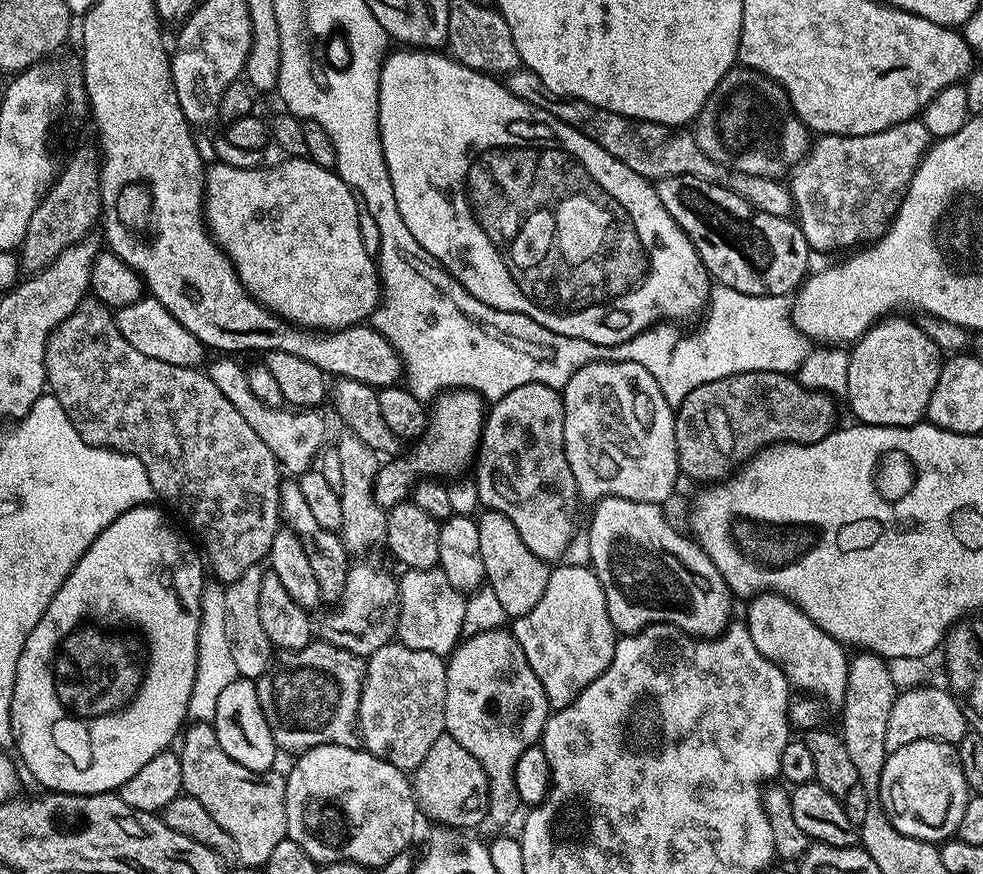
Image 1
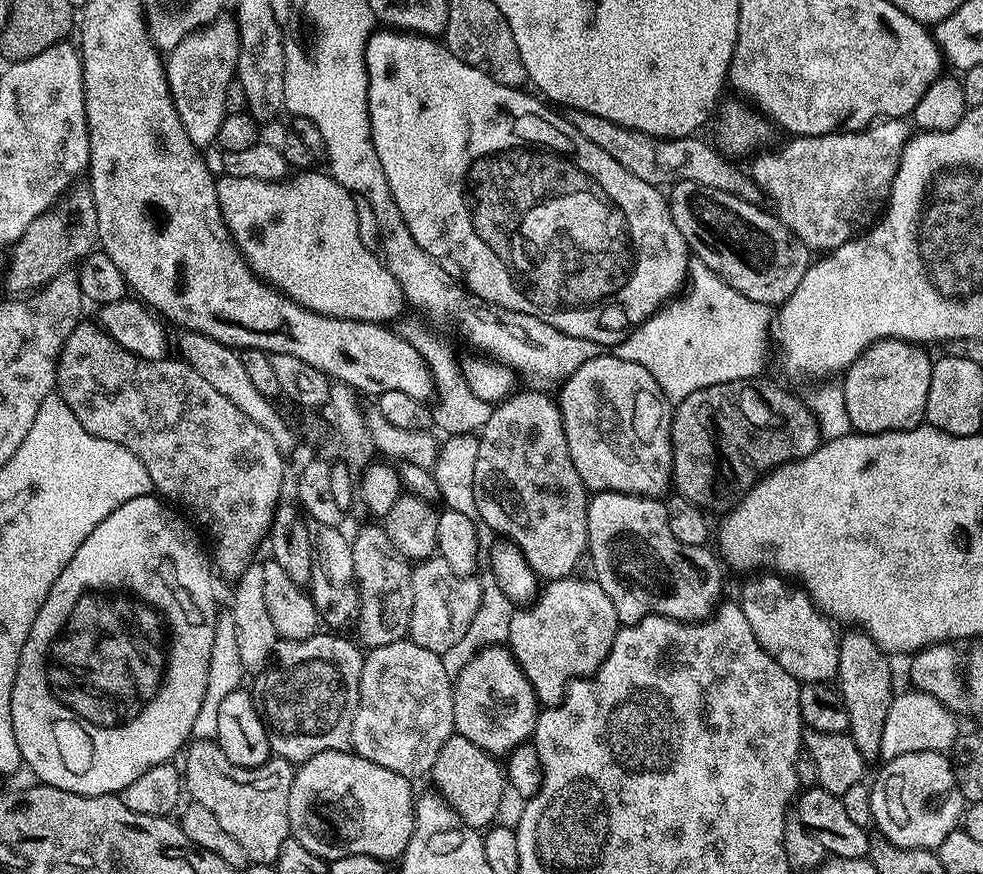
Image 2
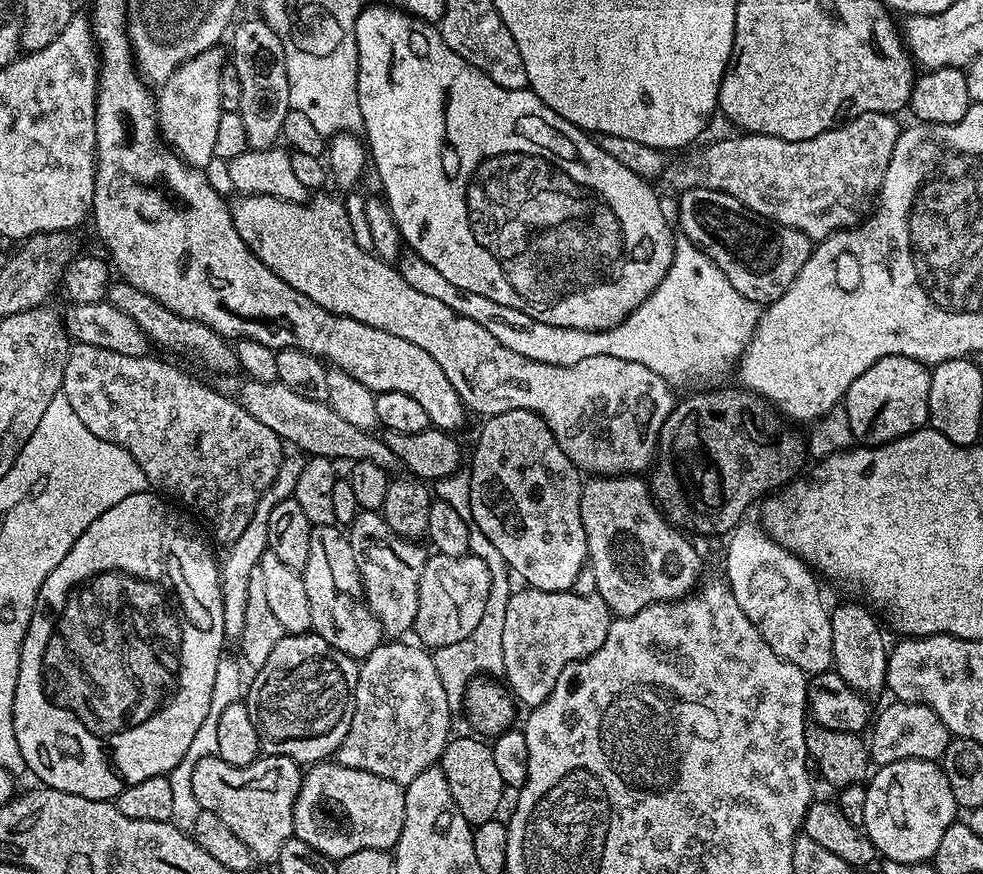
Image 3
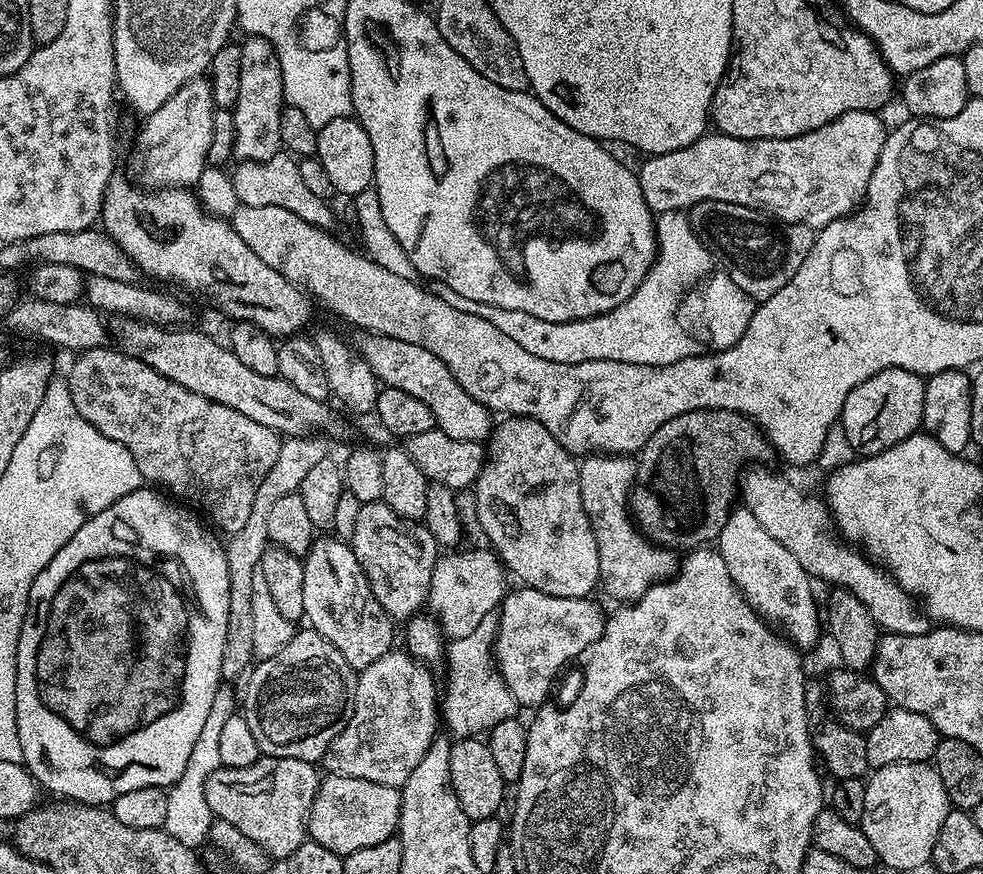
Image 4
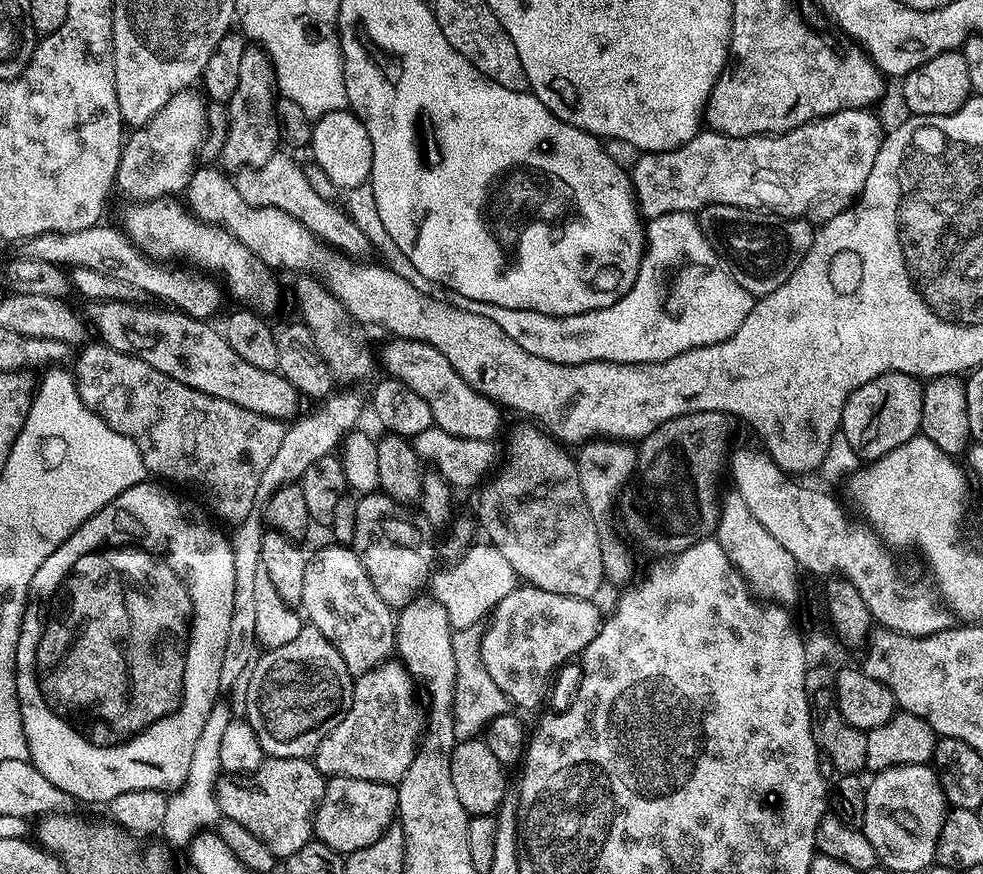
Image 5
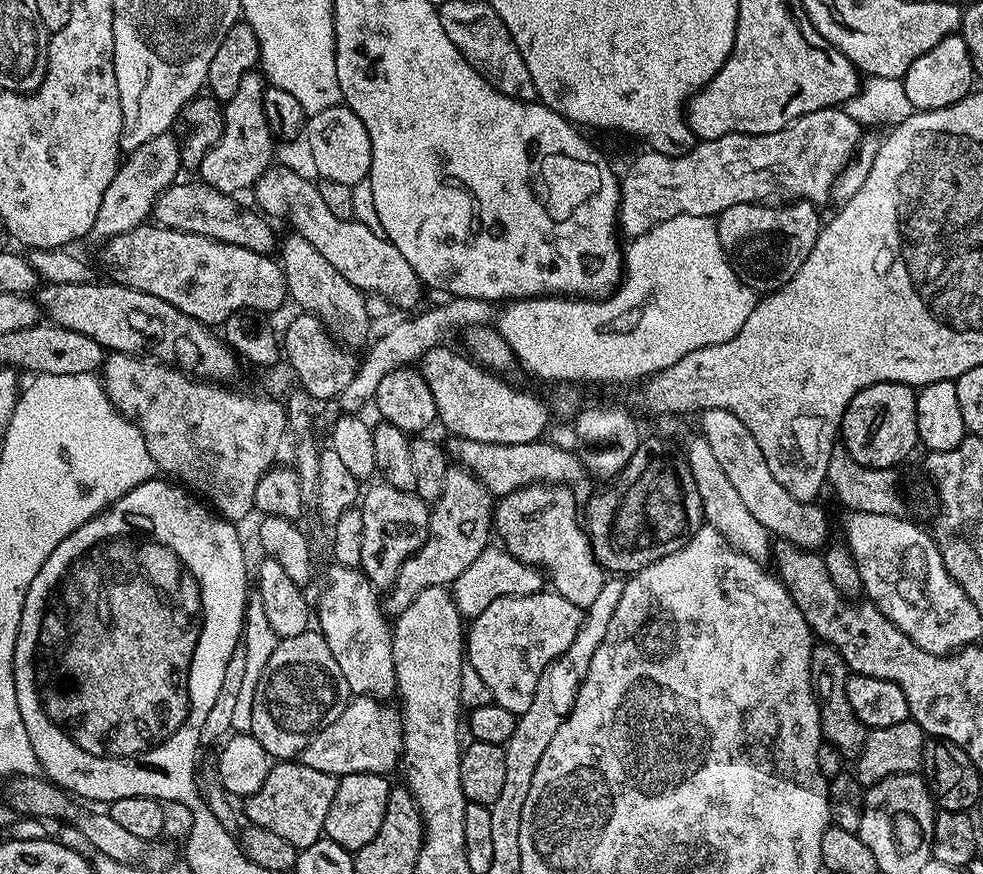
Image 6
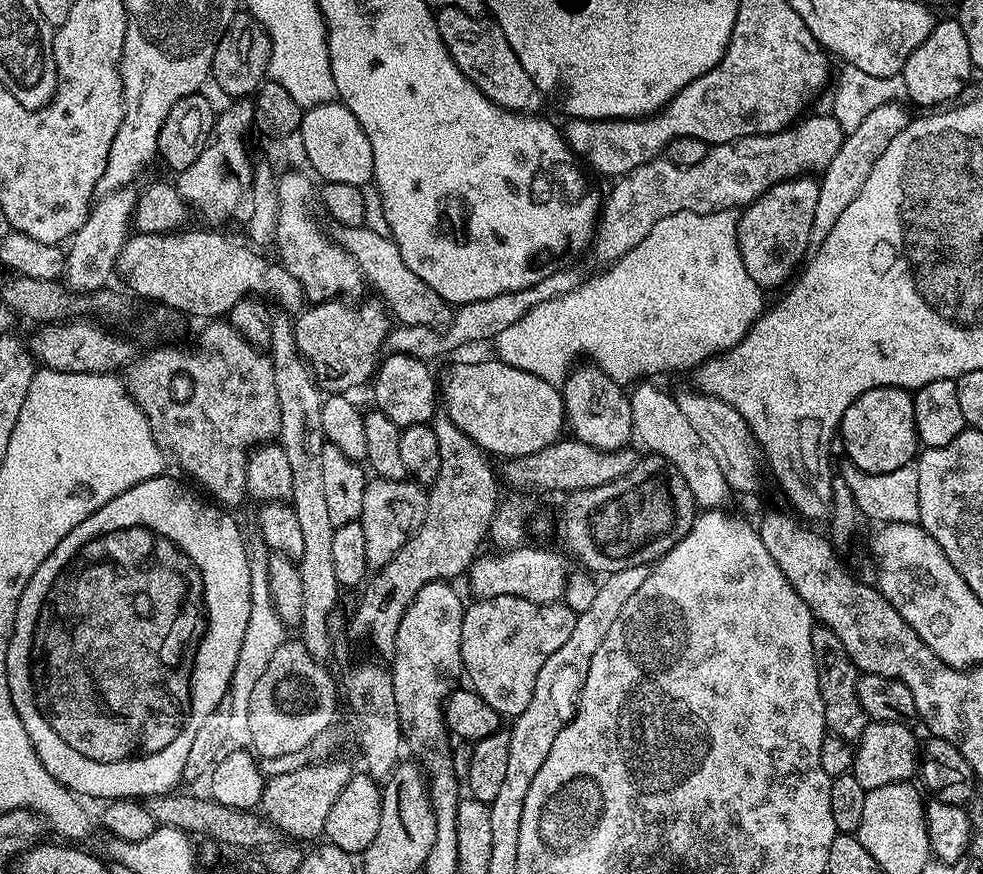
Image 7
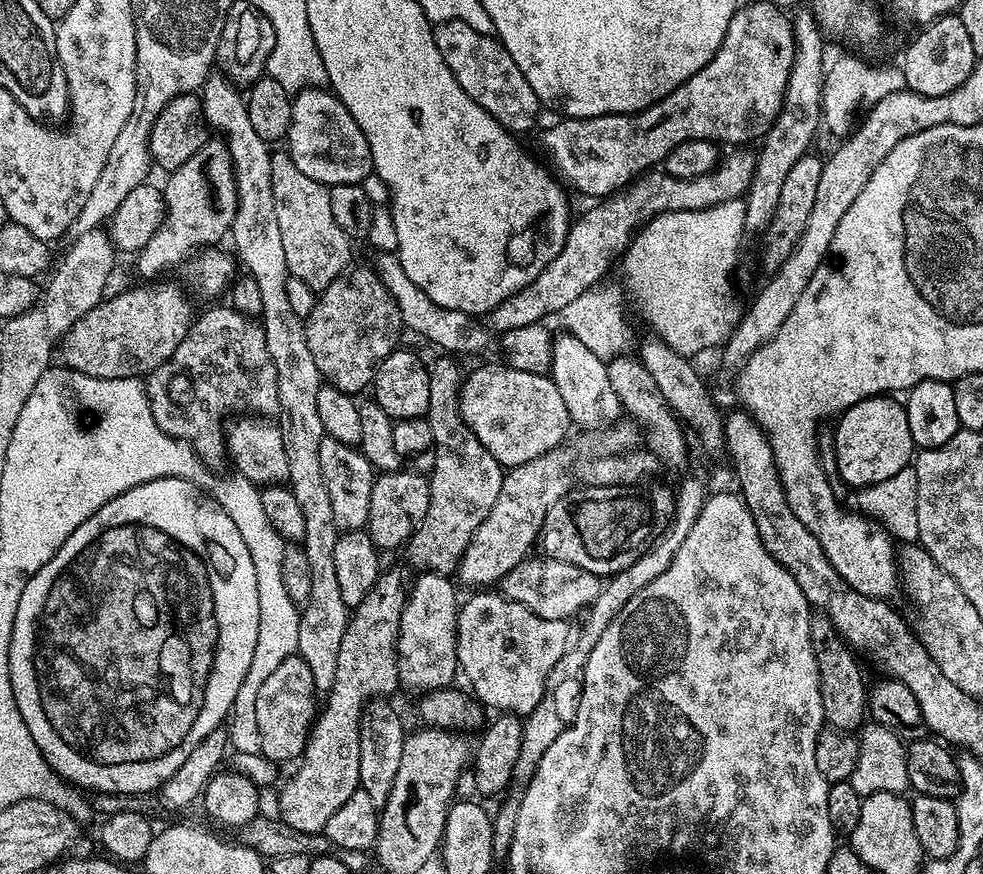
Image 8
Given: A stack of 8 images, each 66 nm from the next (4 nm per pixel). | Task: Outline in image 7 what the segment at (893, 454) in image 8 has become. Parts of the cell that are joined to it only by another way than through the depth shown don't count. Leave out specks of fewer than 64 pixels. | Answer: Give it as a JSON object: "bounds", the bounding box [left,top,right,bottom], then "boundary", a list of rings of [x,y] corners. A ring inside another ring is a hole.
{"bounds":[838,388,918,475],"boundary":[[[875,388],[866,390],[866,394],[845,410],[844,417],[840,419],[838,440],[844,443],[844,452],[852,466],[876,475],[913,463],[918,441],[912,397],[913,393],[907,388]]]}

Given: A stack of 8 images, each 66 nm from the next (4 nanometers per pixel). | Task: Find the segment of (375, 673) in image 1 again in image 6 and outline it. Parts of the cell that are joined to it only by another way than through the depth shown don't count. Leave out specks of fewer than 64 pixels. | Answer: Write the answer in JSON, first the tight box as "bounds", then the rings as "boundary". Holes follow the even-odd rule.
{"bounds":[300,696,404,778],"boundary":[[[369,696],[351,699],[346,710],[305,746],[300,762],[337,778],[356,773],[389,775],[396,766],[399,767],[404,748],[403,717],[397,707],[390,705]]]}

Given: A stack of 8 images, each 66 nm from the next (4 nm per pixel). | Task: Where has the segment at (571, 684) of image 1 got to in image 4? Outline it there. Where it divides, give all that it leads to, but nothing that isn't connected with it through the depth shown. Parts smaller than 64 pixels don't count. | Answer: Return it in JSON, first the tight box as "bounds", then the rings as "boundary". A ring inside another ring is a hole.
{"bounds":[494,586,606,710],"boundary":[[[520,586],[518,588],[520,589],[517,592],[509,591],[498,608],[499,624],[494,647],[494,663],[509,688],[510,694],[514,696],[518,704],[525,709],[528,707],[536,710],[547,701],[544,699],[551,694],[556,675],[565,667],[564,672],[572,664],[571,660],[575,661],[589,646],[598,642],[598,638],[604,632],[606,616],[605,613],[600,613],[599,606],[591,604],[592,600],[588,598],[552,597],[532,587]]]}

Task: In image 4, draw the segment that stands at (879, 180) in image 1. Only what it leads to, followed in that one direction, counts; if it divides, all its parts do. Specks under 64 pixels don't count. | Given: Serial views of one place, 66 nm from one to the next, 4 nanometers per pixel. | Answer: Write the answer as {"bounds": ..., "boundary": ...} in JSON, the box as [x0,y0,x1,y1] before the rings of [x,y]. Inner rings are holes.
{"bounds":[638,112,886,230],"boundary":[[[847,112],[826,126],[781,140],[739,140],[723,134],[705,134],[682,150],[645,159],[645,164],[638,168],[644,201],[656,214],[691,210],[703,200],[730,202],[755,208],[769,217],[776,216],[772,218],[786,224],[805,224],[813,230],[822,229],[843,216],[851,216],[868,195],[870,178],[874,166],[878,166],[886,139],[886,127],[878,117],[876,112]]]}

